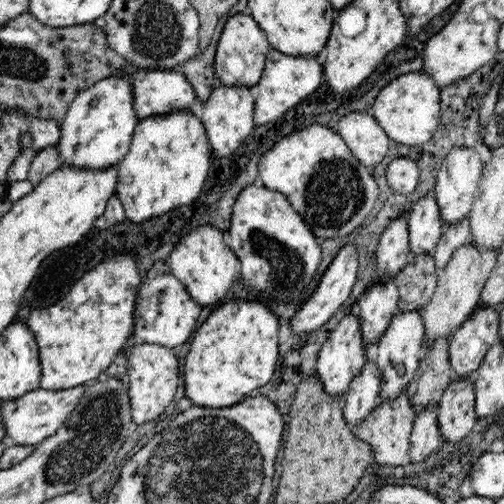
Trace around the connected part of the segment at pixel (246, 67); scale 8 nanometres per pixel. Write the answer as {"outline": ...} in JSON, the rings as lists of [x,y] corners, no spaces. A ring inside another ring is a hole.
{"outline":[[[239,13],[226,21],[215,54],[215,75],[222,85],[254,88],[261,79],[267,54],[272,50],[264,31],[250,16]]]}

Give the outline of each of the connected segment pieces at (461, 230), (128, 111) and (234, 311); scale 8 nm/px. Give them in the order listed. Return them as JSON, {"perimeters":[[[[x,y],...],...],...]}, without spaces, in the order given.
{"perimeters":[[[[469,217],[461,220],[457,225],[444,226],[442,236],[440,236],[433,251],[434,266],[438,272],[447,266],[461,246],[469,245],[472,241],[472,231],[470,228]]],[[[109,76],[80,91],[61,122],[57,147],[62,163],[76,168],[108,168],[126,156],[137,127],[137,112],[130,76]]],[[[256,298],[227,300],[199,326],[184,362],[185,395],[204,408],[228,408],[274,380],[279,356],[278,317]]]]}

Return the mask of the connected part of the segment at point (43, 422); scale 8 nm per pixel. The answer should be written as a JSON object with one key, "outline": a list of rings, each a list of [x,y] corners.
{"outline":[[[84,385],[58,392],[50,392],[39,388],[17,399],[1,401],[1,412],[4,423],[6,423],[9,443],[14,445],[37,445],[45,438],[55,435],[70,420],[70,416],[74,416],[74,411],[78,410],[81,398],[85,393],[86,386]]]}

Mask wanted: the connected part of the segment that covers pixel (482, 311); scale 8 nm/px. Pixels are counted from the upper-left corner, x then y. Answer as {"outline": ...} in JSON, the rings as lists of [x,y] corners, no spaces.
{"outline":[[[478,306],[474,314],[449,339],[449,360],[452,374],[459,380],[468,380],[475,370],[481,368],[492,345],[500,343],[498,336],[498,308]]]}

